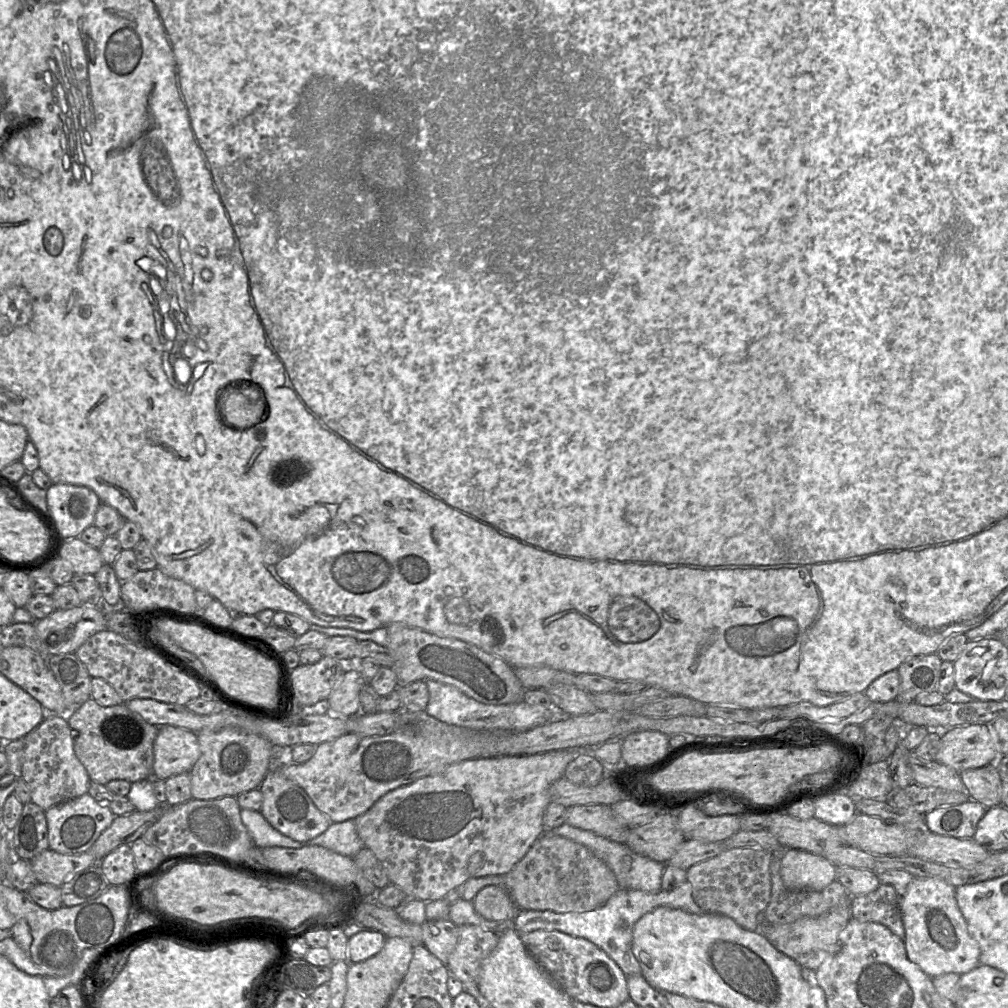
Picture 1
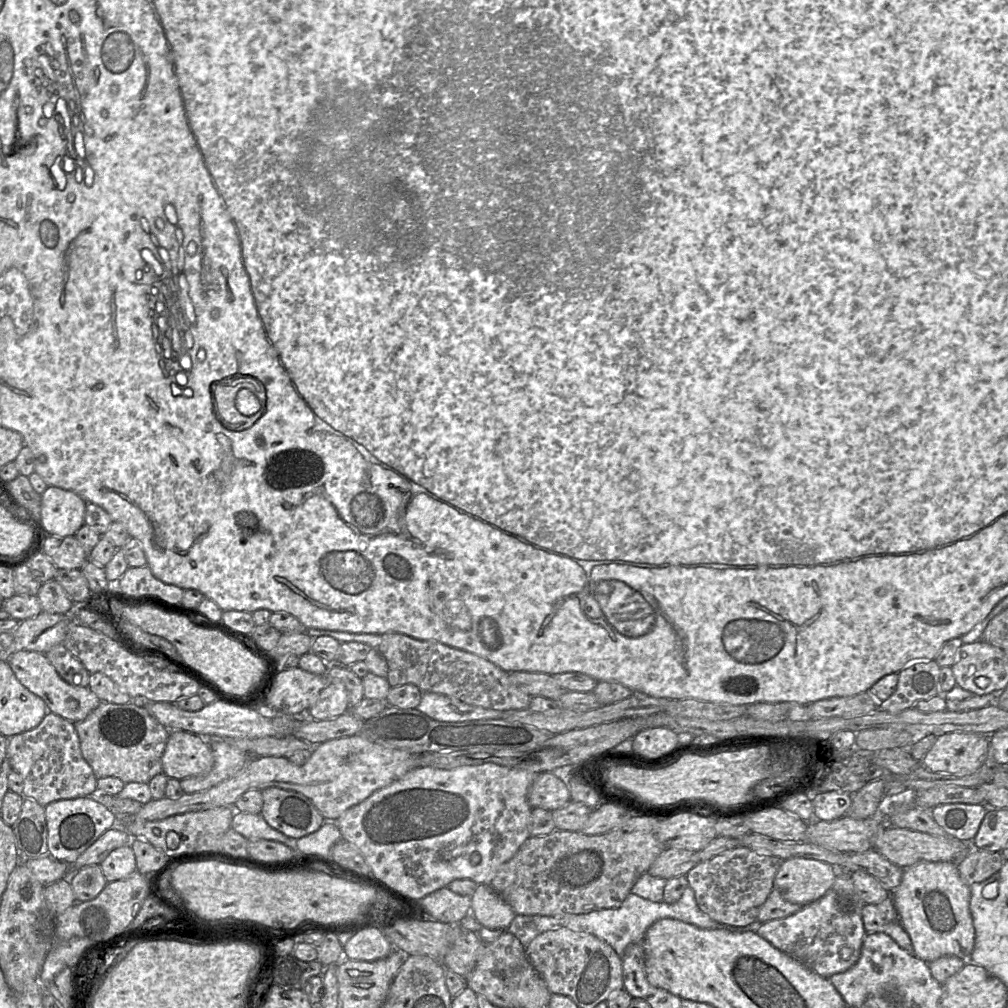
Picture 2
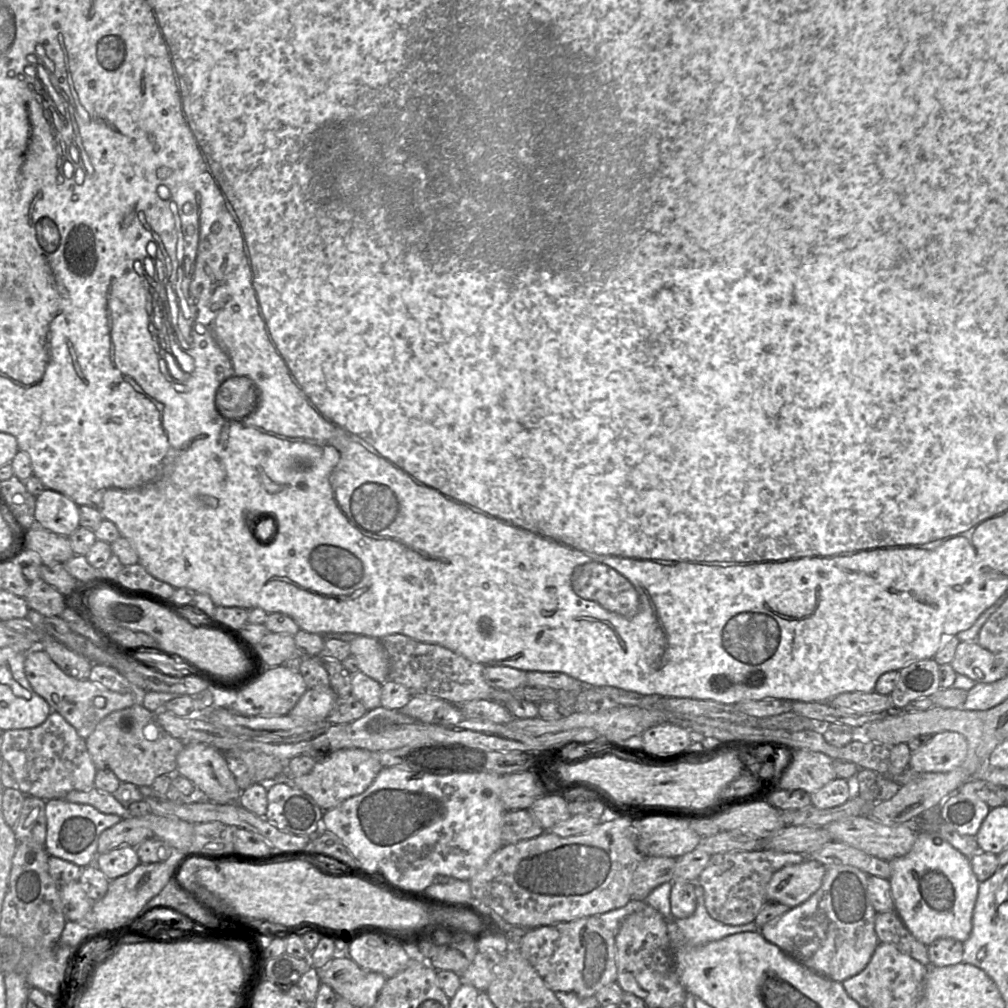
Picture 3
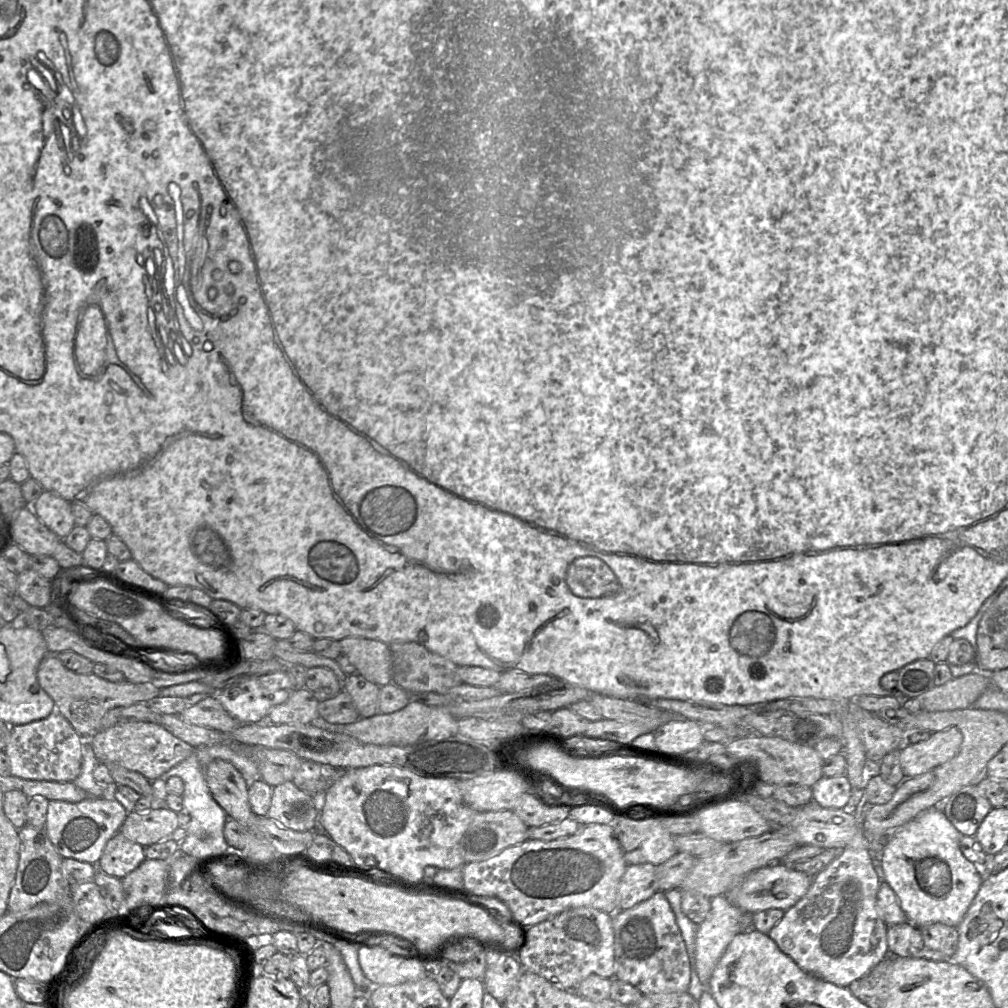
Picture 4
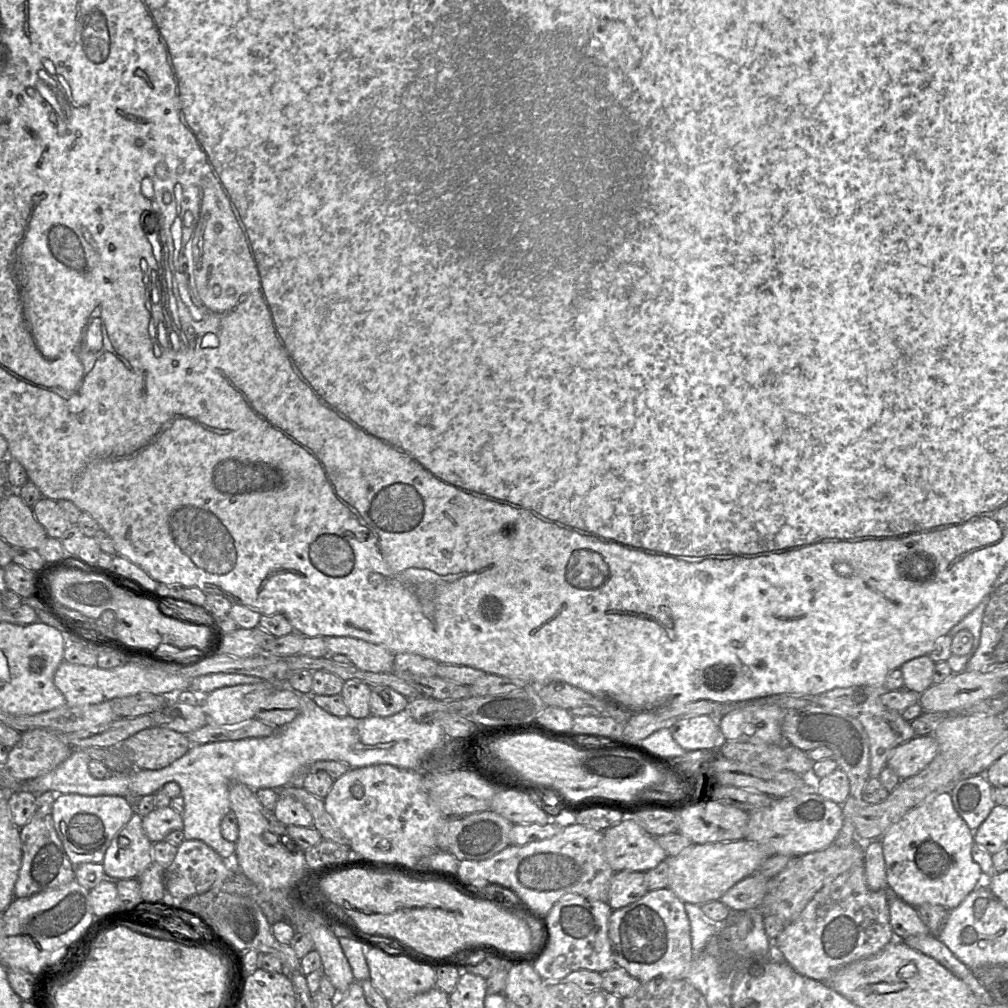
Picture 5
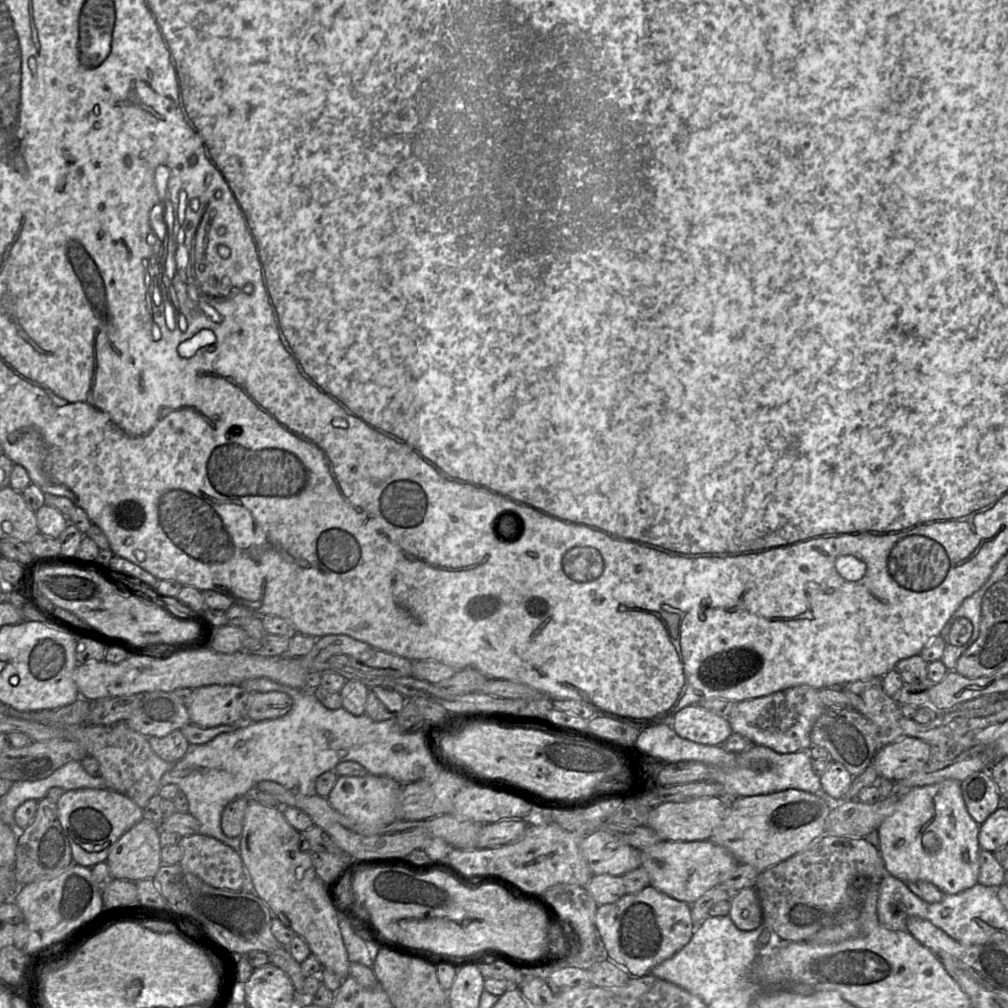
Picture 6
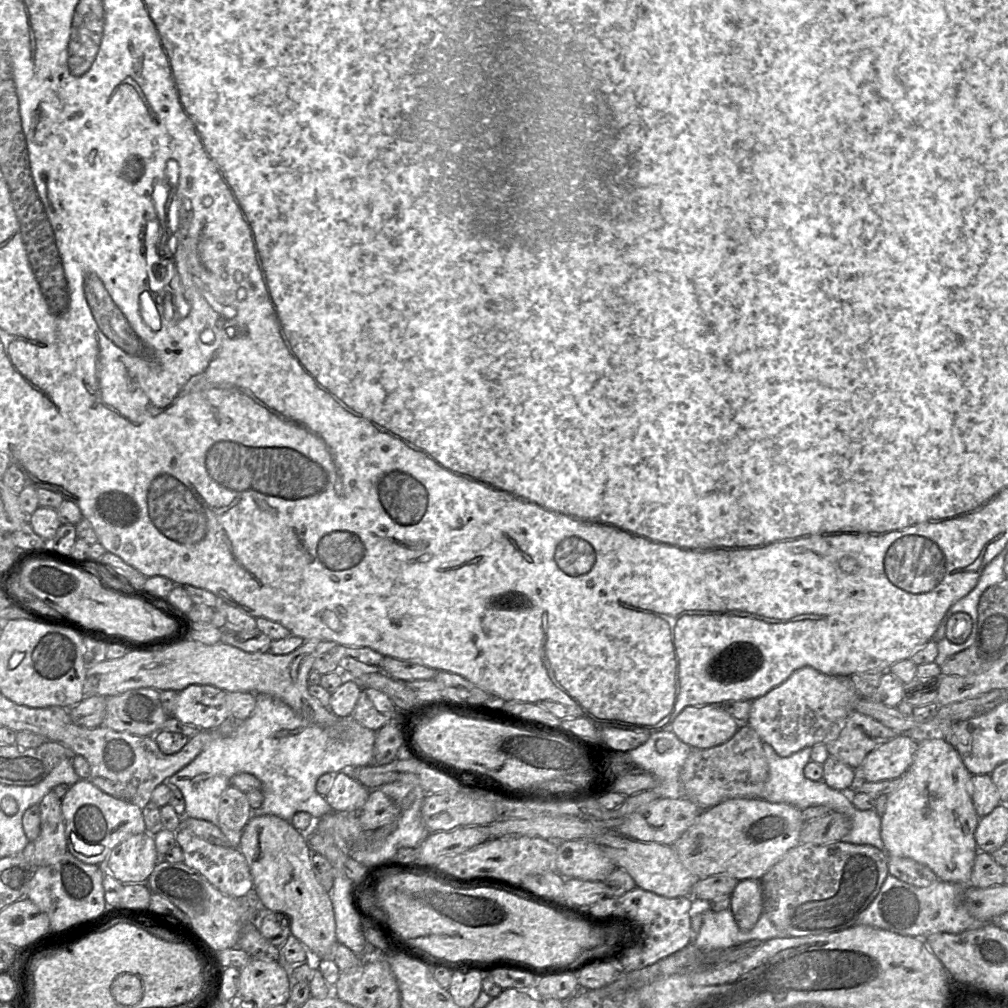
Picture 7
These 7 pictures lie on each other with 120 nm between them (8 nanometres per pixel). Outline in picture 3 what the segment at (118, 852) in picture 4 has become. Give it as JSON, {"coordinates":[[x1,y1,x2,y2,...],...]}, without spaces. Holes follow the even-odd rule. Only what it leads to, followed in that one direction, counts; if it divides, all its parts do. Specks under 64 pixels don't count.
{"coordinates":[[121,846,107,853,98,854,94,861,109,880,114,880,132,871,140,864,136,847]]}

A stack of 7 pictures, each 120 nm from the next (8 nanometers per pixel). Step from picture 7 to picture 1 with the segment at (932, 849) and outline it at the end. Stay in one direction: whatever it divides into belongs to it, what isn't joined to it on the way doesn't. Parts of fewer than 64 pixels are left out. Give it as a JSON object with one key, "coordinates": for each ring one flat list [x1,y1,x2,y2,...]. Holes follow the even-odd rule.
{"coordinates":[[914,877,901,896,900,909,908,958,931,978,947,973,962,975,980,964,979,945,969,934,955,891,956,887,942,879]]}

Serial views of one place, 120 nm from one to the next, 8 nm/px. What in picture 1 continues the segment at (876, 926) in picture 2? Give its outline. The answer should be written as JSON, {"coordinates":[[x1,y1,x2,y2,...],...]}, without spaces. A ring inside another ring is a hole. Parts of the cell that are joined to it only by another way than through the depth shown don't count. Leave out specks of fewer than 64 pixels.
{"coordinates":[[881,883,876,890,851,898,851,916,860,922,882,924,905,942,900,900,891,885]]}

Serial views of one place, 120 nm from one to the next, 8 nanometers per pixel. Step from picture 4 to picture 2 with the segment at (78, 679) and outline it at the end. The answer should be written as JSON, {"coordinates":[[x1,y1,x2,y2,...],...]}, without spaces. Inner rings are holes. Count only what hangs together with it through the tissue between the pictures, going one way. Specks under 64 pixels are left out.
{"coordinates":[[17,650,7,660,20,683,46,703,48,712,54,713,72,723,84,720,101,700,89,687,77,687,67,683,47,659,46,653]]}

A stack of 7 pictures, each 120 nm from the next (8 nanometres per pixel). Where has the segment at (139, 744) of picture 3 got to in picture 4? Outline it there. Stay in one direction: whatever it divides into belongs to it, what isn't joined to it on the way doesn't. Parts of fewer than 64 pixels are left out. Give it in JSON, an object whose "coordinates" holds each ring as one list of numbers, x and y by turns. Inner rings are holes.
{"coordinates":[[142,721,119,722,85,741,91,745,99,763,117,763,142,774,151,782,188,758,195,750,193,746,177,738,163,726]]}

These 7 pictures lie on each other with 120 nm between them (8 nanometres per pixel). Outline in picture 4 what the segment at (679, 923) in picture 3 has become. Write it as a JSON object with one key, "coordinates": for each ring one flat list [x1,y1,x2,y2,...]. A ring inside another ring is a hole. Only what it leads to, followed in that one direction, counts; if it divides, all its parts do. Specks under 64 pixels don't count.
{"coordinates":[[725,895,716,896,710,899,711,909,706,919,698,925,695,952,692,966,696,970,700,981,707,987,710,977,730,944,733,937,745,929,751,928,751,913,745,913,735,904,731,903]]}

